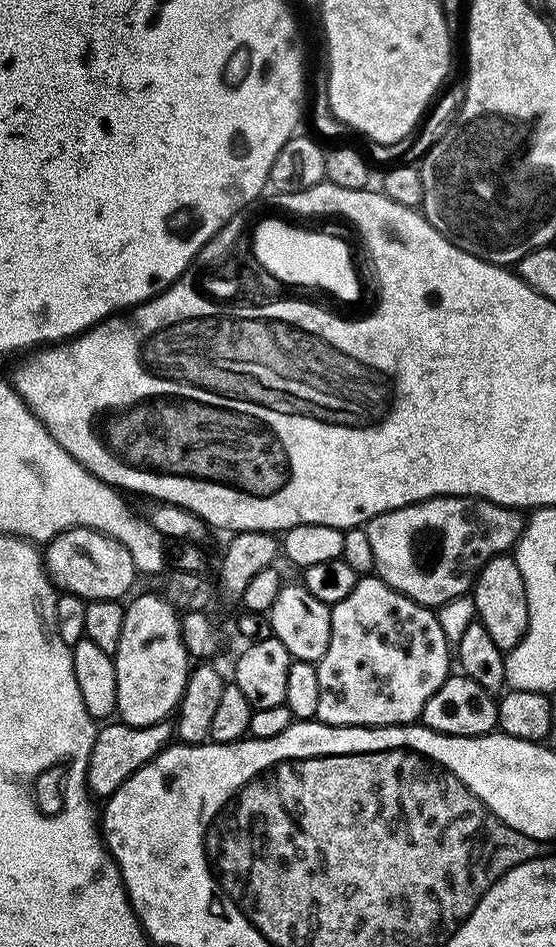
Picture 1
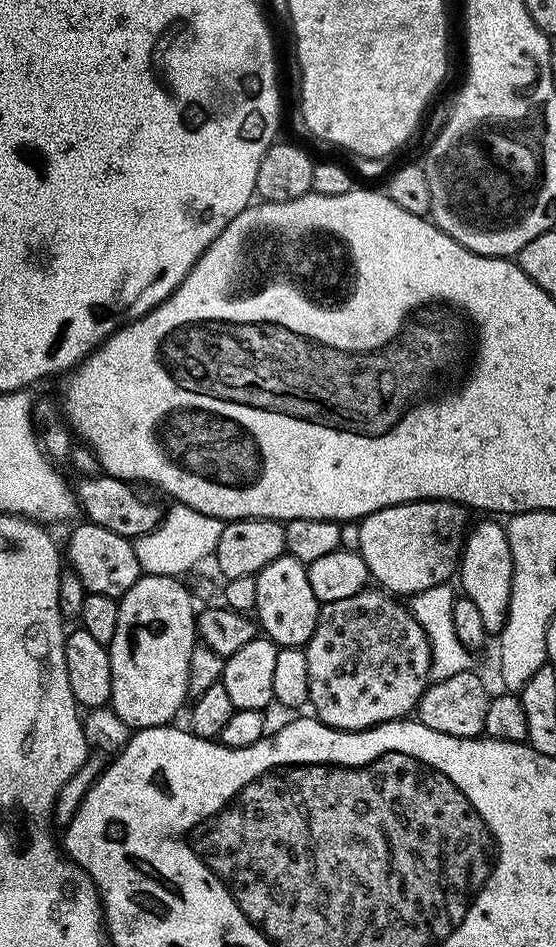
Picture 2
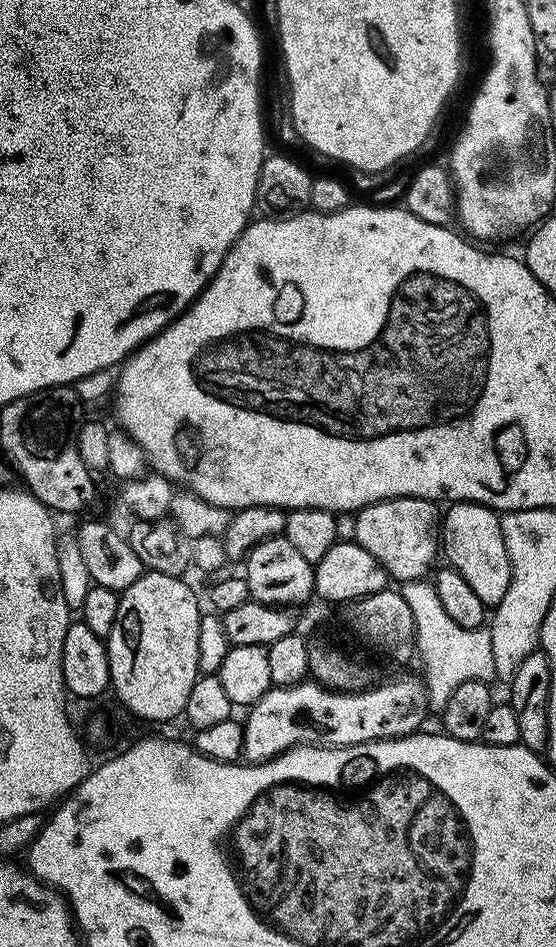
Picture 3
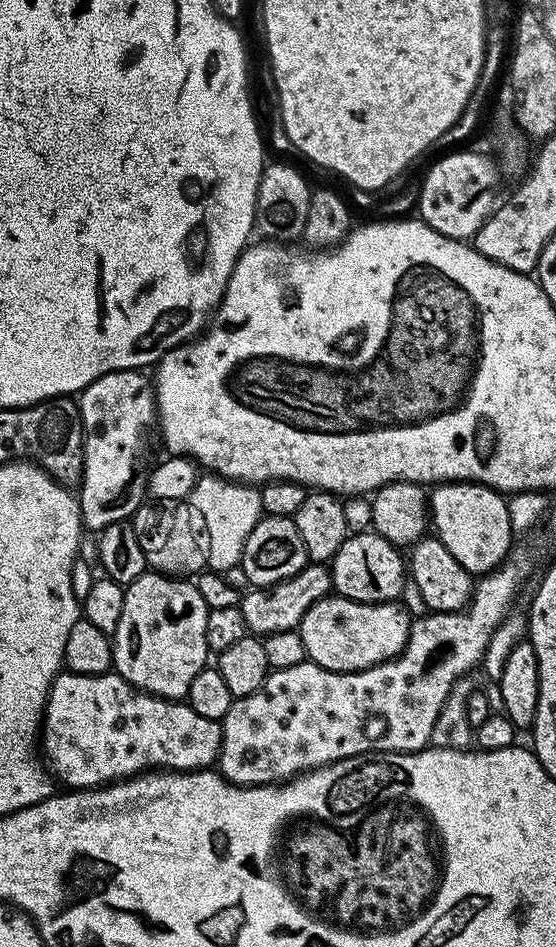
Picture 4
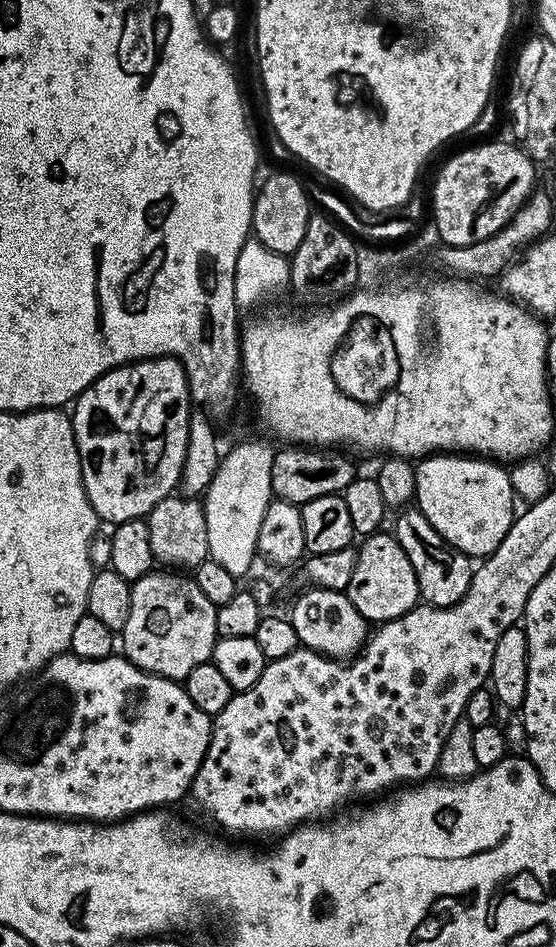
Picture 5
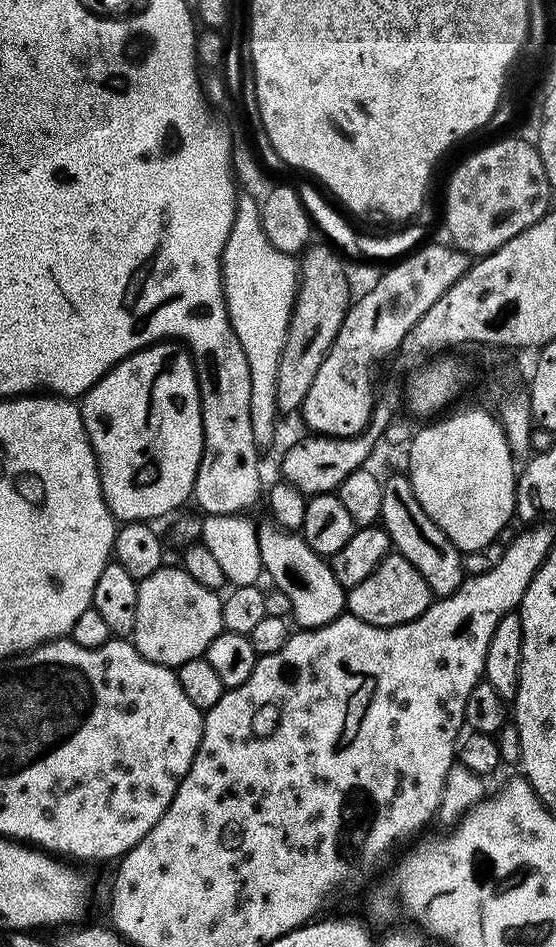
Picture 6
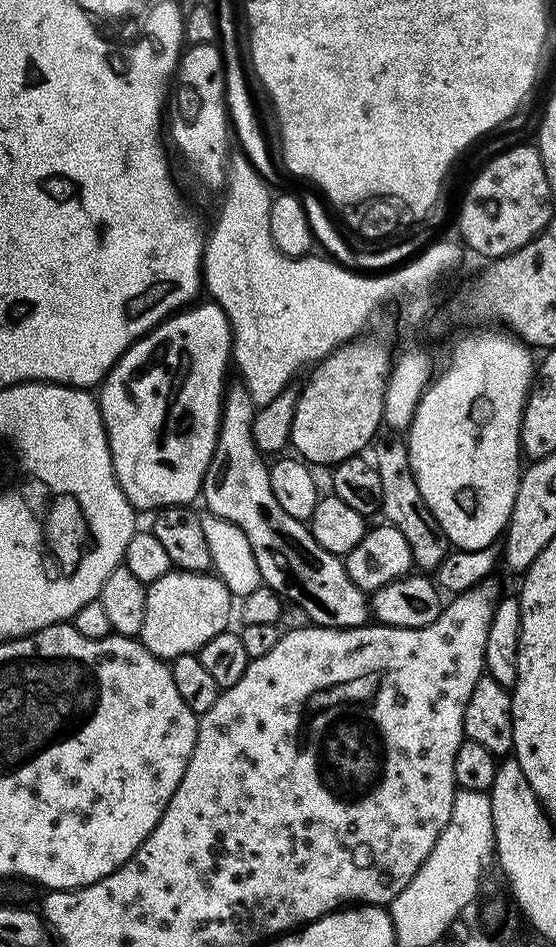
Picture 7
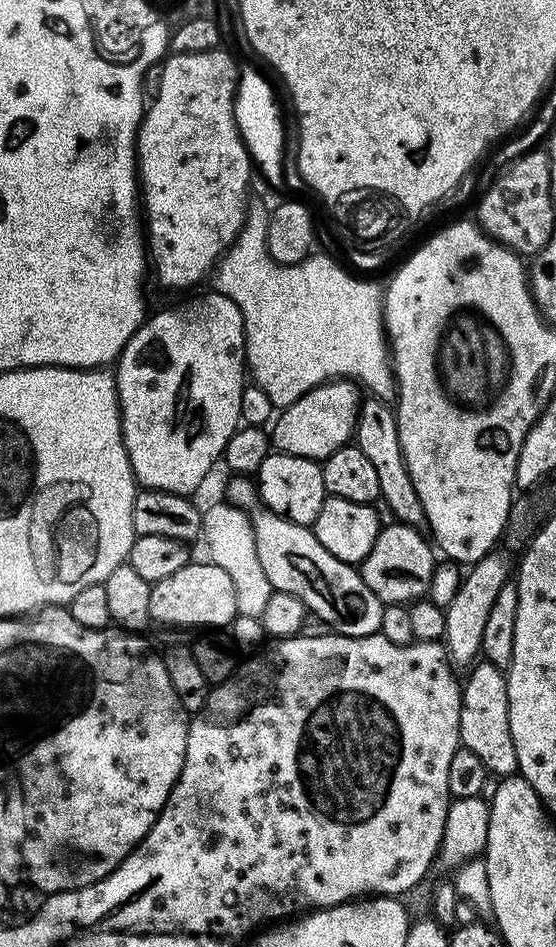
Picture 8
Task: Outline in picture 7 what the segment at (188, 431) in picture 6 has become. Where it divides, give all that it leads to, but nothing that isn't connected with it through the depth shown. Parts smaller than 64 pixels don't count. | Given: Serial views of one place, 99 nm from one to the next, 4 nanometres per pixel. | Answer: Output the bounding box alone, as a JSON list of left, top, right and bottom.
[98,303,232,510]

